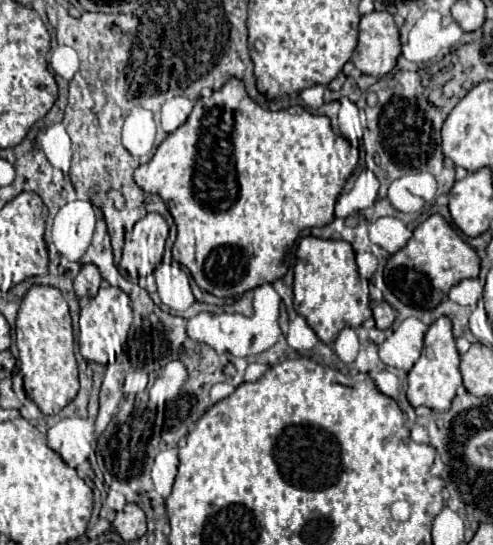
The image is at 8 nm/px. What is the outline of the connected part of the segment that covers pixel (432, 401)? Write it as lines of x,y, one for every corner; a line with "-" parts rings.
442,316
440,320
436,320
424,338
424,348
422,348
422,356
420,360
414,364
414,368
408,372
408,390
406,396
410,400
410,404
414,408
418,406
428,406
436,412
446,412
452,406
452,400
456,396
458,386
462,386
462,376
458,370
460,364
460,354
456,350
454,344
454,336
452,336
452,322

